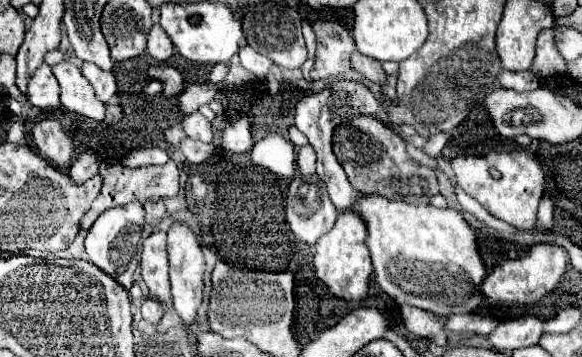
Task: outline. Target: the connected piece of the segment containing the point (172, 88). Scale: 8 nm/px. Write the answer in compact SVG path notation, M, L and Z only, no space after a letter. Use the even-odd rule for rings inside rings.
M158 65L158 81L162 83L162 93L166 97L174 97L184 89L184 79L182 75L170 67L170 65Z

